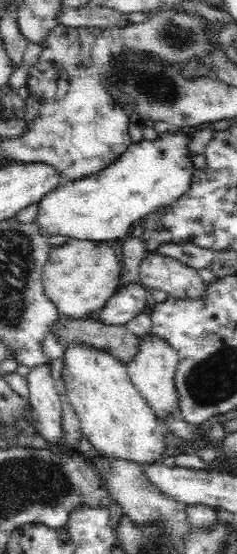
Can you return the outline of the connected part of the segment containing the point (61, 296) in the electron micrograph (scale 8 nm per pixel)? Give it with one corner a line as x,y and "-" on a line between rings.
69,240
63,245
53,245
48,251
47,263
43,267
44,291
58,308
59,314
72,318
86,318
103,309
107,301
118,291
122,267
114,250
105,242

